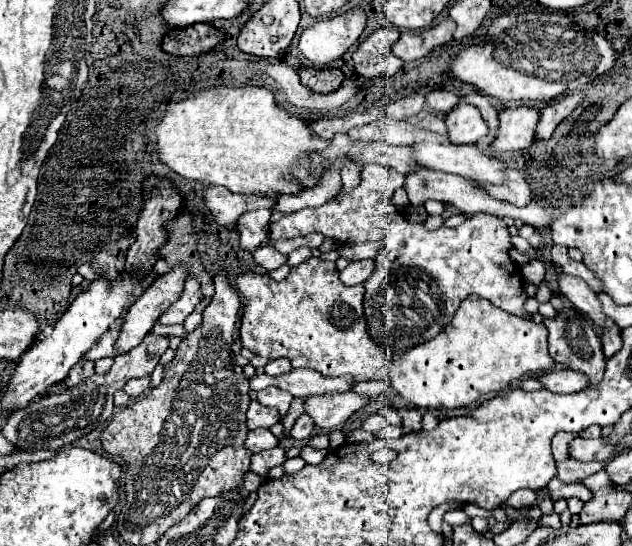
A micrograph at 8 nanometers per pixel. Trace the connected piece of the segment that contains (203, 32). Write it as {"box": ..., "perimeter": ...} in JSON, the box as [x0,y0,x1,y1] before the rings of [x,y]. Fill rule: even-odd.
{"box":[161,23,225,57],"perimeter":[[[195,23],[195,25],[189,25],[187,29],[169,31],[161,43],[161,49],[169,55],[193,57],[193,55],[213,51],[223,39],[225,39],[225,33],[215,29],[213,25]]]}

